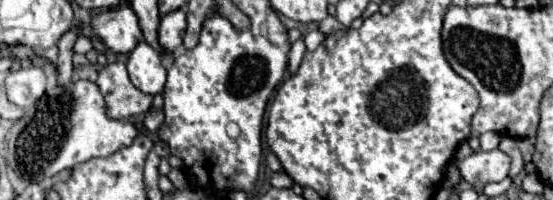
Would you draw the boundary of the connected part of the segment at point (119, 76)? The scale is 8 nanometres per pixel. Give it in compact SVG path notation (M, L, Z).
M111 62L99 70L95 82L105 98L105 112L113 120L125 120L129 116L145 114L153 98L139 92L125 70L125 62Z

